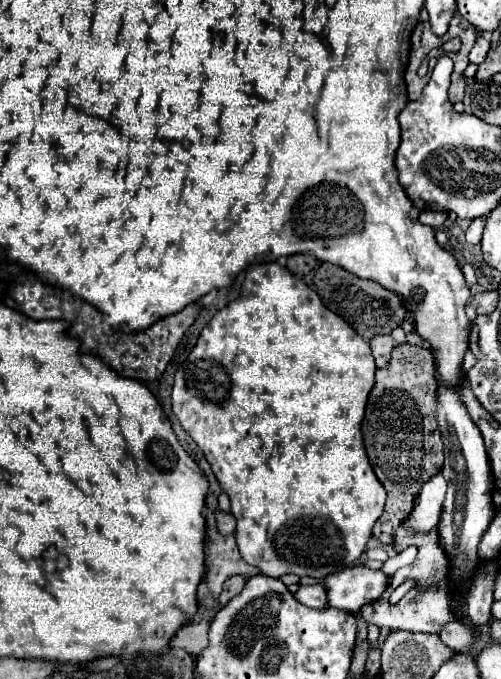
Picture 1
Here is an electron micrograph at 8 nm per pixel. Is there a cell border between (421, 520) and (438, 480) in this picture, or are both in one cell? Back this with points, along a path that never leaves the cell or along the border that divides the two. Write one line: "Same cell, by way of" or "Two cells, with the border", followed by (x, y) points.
Same cell, by way of (432, 500)

